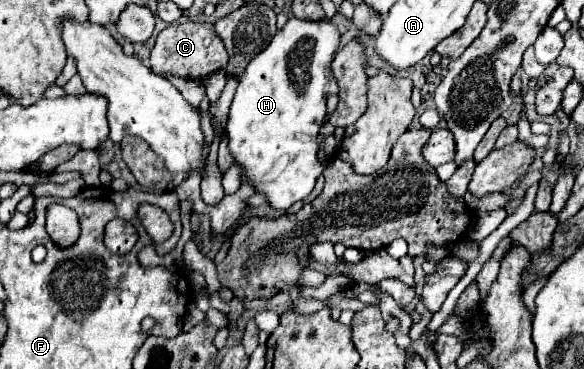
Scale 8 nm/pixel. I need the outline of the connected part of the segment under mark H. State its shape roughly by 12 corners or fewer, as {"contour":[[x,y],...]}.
{"contour":[[292,16],[226,134],[280,212],[312,192],[340,32]]}

